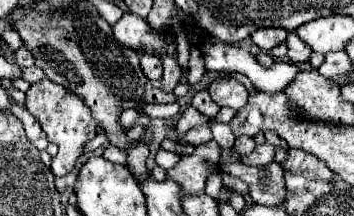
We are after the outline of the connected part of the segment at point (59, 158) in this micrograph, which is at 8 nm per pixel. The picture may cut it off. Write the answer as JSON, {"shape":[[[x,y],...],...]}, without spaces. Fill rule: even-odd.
{"shape":[[[47,77],[29,87],[29,91],[27,91],[27,109],[31,111],[31,115],[35,115],[39,119],[47,139],[59,147],[59,153],[51,159],[53,175],[55,177],[65,177],[75,167],[75,161],[81,155],[83,143],[95,137],[97,123],[91,117],[91,109],[73,91],[49,81]]]}

